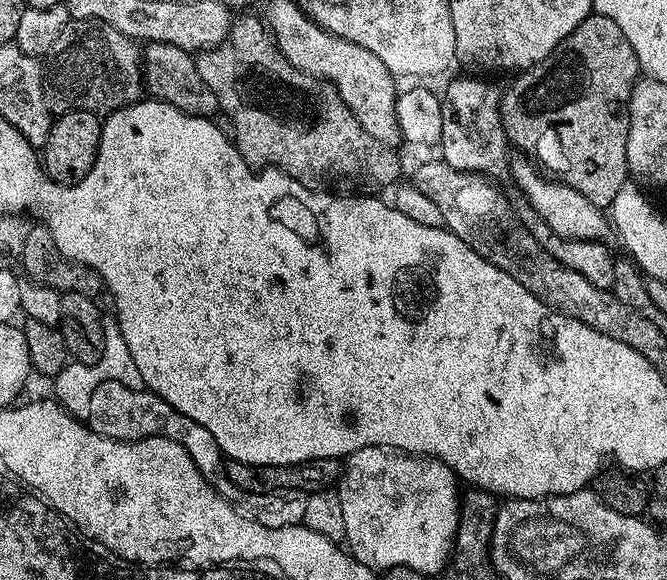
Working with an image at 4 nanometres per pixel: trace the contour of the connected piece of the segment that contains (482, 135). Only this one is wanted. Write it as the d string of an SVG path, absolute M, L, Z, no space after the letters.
M464 76L456 80L445 92L442 92L440 105L442 106L442 134L438 145L439 155L444 163L454 166L454 170L463 172L478 172L488 177L501 189L507 190L506 195L510 206L515 210L517 218L542 242L542 246L554 258L558 258L567 266L573 268L586 282L594 282L594 286L611 290L614 286L614 262L617 257L607 247L607 243L598 240L567 240L552 232L550 226L530 206L530 202L520 193L519 188L513 186L512 165L510 163L510 145L508 135L504 132L500 117L501 89L487 84L487 79L471 80Z

